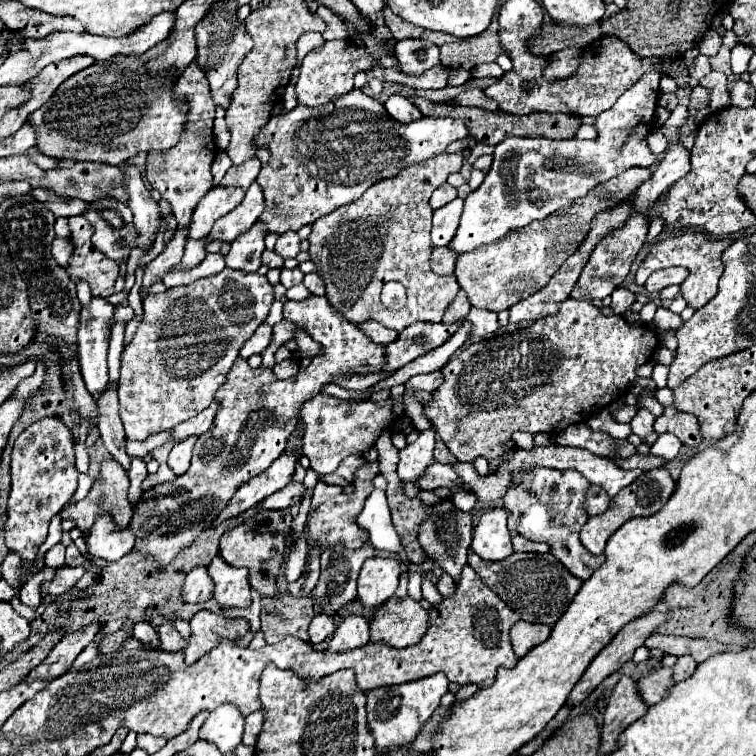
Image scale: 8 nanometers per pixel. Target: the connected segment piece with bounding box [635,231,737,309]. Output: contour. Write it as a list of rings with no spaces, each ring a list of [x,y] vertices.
[[[687,231],[687,233],[681,233],[681,235],[667,235],[661,241],[651,245],[649,255],[645,257],[645,261],[637,269],[635,283],[644,286],[651,273],[657,271],[657,269],[663,269],[663,267],[673,267],[673,265],[687,267],[689,277],[681,283],[681,295],[683,295],[683,299],[687,301],[689,307],[701,309],[703,305],[707,305],[717,295],[717,281],[723,273],[721,255],[725,251],[725,245],[733,243],[735,239],[737,239],[737,235],[727,239],[727,241],[713,241],[703,231]]]

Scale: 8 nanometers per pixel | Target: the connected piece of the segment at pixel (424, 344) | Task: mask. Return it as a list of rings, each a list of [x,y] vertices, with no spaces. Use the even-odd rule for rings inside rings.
[[[417,321],[409,325],[405,331],[399,333],[399,339],[395,343],[385,345],[385,349],[389,351],[389,363],[383,369],[401,369],[413,359],[441,347],[441,343],[445,343],[461,327],[461,323],[463,321],[453,325]]]

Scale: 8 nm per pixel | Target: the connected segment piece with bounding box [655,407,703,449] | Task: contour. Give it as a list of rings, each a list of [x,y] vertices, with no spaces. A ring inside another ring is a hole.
[[[667,407],[665,413],[661,417],[657,417],[655,431],[659,435],[661,433],[673,433],[683,441],[683,445],[687,445],[691,449],[699,447],[703,441],[701,433],[699,433],[697,417],[689,415],[689,413],[681,413],[675,407]]]

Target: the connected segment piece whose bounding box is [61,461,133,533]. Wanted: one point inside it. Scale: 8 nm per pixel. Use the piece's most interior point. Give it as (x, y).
(109, 493)

